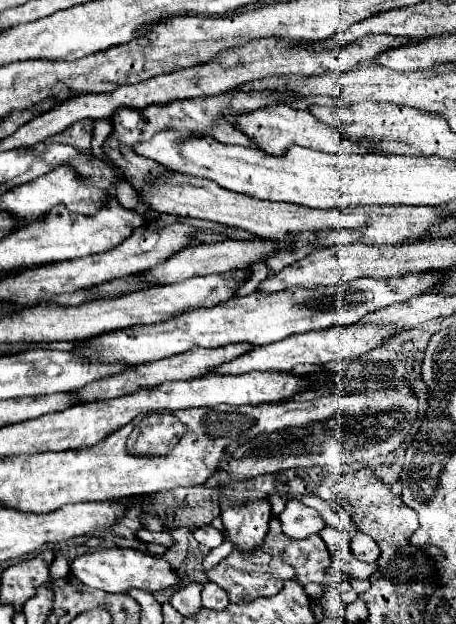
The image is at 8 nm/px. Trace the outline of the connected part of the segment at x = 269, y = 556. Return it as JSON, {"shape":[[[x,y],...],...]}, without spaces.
{"shape":[[[273,517],[269,521],[269,531],[265,535],[265,541],[259,545],[259,549],[253,551],[241,551],[233,549],[229,557],[221,559],[219,565],[213,569],[207,569],[205,575],[209,581],[217,583],[229,593],[231,603],[241,601],[253,601],[257,597],[271,597],[281,591],[281,585],[289,579],[295,579],[299,585],[307,583],[343,583],[351,582],[352,578],[341,572],[328,574],[325,569],[331,565],[331,553],[327,543],[319,537],[307,537],[307,539],[291,539],[281,531],[281,521]]]}

